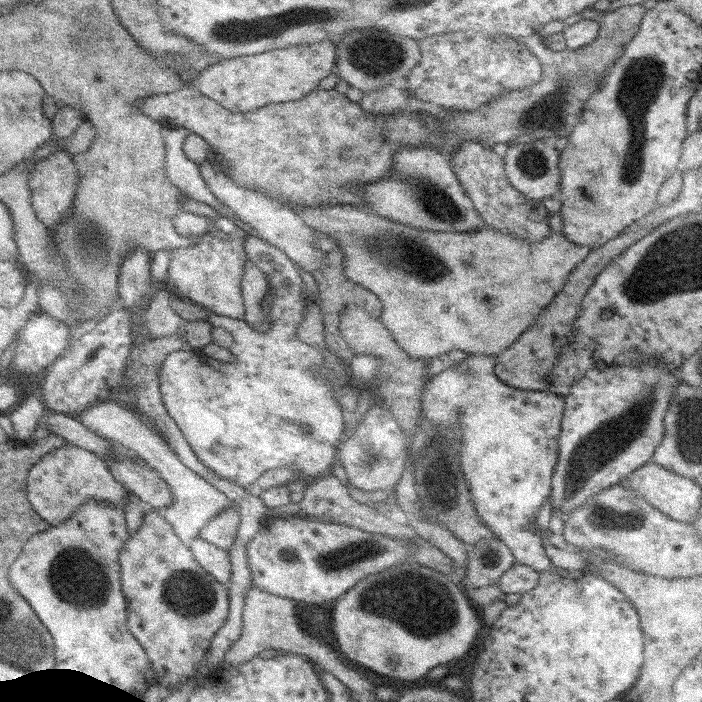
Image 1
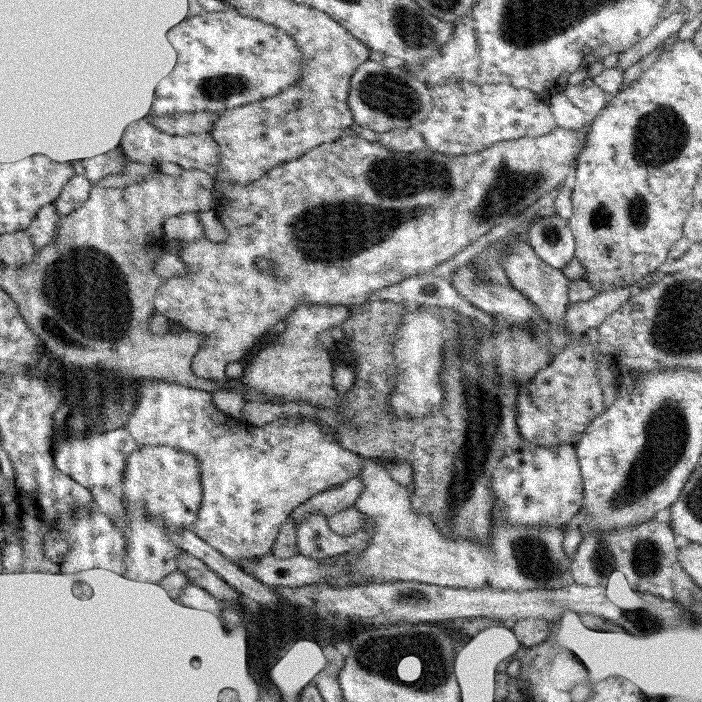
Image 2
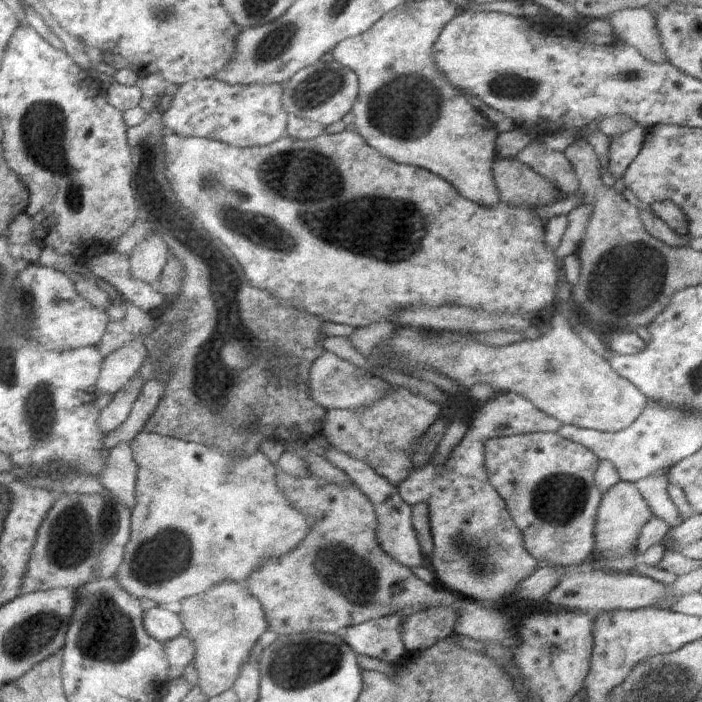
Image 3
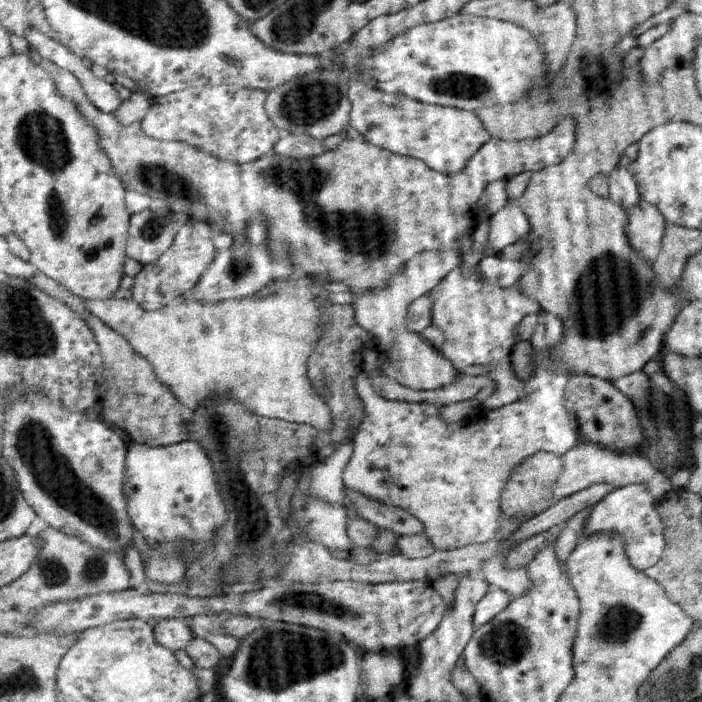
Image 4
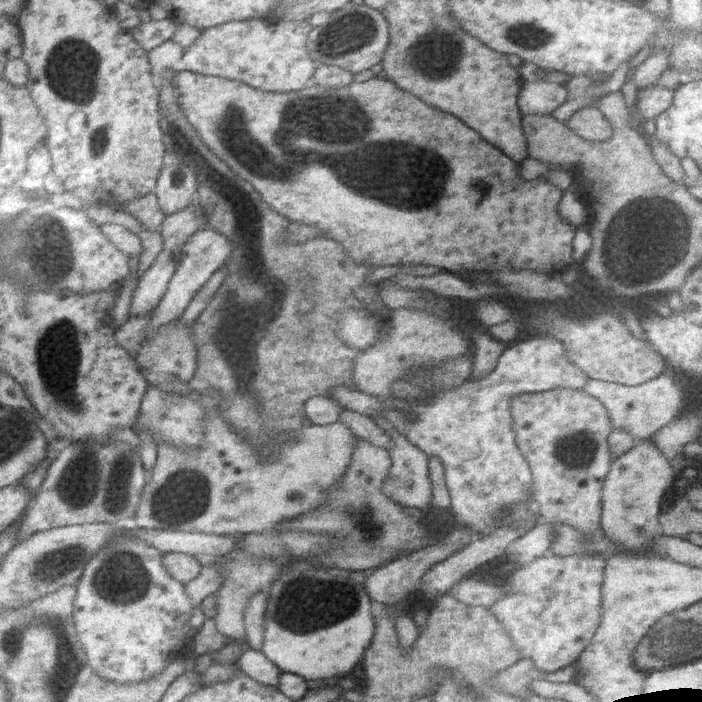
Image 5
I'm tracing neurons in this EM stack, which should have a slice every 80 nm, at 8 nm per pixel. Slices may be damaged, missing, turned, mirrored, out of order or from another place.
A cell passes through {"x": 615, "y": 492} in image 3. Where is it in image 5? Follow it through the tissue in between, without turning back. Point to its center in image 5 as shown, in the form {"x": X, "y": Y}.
{"x": 641, "y": 586}

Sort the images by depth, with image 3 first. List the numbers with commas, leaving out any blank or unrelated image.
3, 5, 2, 4, 1

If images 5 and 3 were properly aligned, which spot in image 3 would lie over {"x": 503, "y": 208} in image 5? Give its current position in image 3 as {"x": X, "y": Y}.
{"x": 476, "y": 259}

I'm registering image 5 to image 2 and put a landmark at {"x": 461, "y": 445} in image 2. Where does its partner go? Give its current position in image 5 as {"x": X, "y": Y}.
{"x": 261, "y": 386}

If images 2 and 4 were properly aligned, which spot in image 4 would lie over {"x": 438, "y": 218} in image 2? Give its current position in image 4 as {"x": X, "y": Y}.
{"x": 263, "y": 218}

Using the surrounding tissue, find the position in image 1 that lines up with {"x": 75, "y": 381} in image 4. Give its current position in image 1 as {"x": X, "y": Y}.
{"x": 612, "y": 320}

